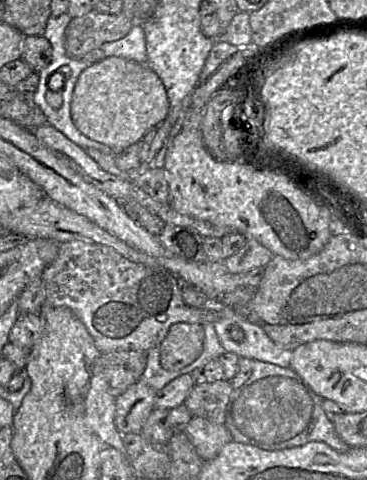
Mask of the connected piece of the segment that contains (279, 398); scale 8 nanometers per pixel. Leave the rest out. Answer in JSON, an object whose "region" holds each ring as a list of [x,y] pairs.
{"region":[[[253,361],[249,379],[232,391],[225,411],[225,426],[231,440],[266,451],[303,446],[312,441],[324,442],[338,452],[350,447],[339,437],[325,415],[322,398],[290,367]]]}

